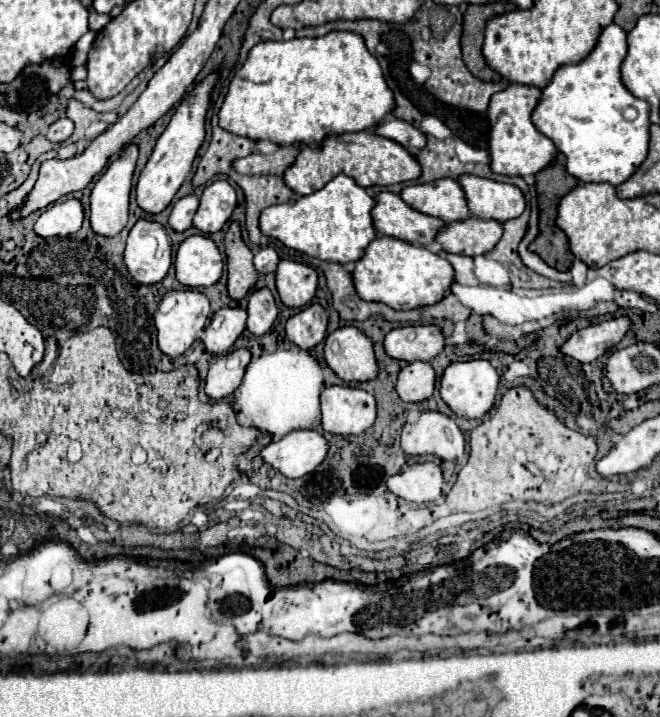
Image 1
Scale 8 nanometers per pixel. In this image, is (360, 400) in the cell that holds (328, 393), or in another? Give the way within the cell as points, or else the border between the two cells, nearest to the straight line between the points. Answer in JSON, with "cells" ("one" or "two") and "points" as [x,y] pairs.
{"cells":"one","points":[[350,397]]}

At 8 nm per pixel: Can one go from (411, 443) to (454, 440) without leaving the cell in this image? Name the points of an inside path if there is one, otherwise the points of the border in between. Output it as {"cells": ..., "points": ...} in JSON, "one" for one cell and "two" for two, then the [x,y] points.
{"cells":"one","points":[[455,446]]}

